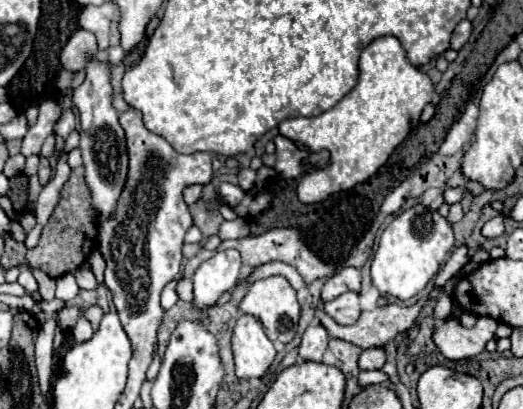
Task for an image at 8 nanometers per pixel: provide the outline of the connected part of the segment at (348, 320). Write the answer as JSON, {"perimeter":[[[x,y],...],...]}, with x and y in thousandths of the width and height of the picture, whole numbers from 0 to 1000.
{"perimeter":[[[665,711],[650,726],[623,736],[620,760],[646,790],[646,795],[673,795],[688,775],[688,746],[685,746],[685,716]]]}

